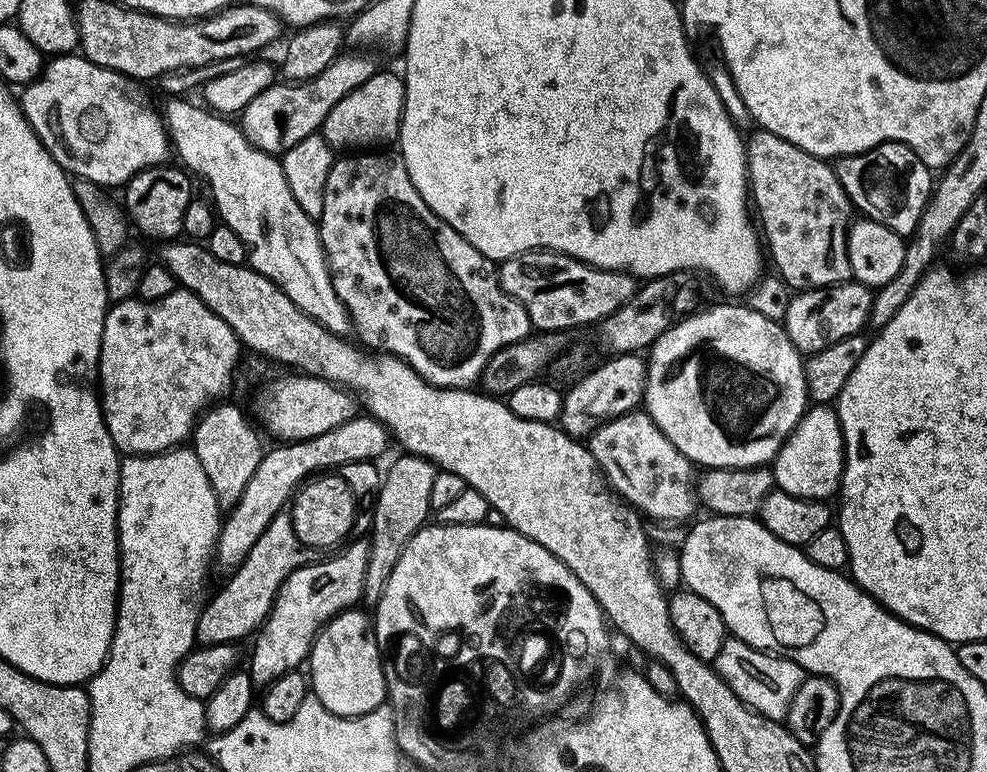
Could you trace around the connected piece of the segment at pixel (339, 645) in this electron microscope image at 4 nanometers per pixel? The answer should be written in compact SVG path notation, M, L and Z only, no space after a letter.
M345 610L328 621L317 633L306 661L306 668L310 673L311 695L319 699L322 706L326 706L326 710L330 710L335 716L360 716L364 712L373 712L385 703L384 696L386 700L386 673L376 647L374 620L369 613L367 616L366 613L358 611Z

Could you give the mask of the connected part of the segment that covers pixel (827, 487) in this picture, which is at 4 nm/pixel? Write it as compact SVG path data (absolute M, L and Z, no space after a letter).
M809 400L803 405L803 408L797 411L779 443L768 456L766 467L771 487L777 488L782 494L786 494L802 504L820 506L825 503L823 500L831 501L835 497L836 488L840 485L840 475L844 469L844 439L840 429L838 410L832 400Z

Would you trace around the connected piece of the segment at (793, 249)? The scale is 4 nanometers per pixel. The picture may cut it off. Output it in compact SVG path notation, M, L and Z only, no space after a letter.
M757 123L745 133L744 153L752 203L763 231L769 261L771 265L773 262L777 276L793 288L825 288L828 284L845 283L850 277L848 246L854 230L852 218L858 213L846 190L838 186L838 178L834 178L829 161L798 150L798 146L786 142L786 138L778 138L778 134Z

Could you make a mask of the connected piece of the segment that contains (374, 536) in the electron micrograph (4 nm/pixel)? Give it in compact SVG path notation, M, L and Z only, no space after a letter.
M400 454L400 457L383 473L380 482L380 493L375 507L372 508L372 526L370 529L369 562L366 567L363 603L374 606L380 601L380 595L386 590L386 582L390 582L390 574L394 574L394 566L398 566L398 558L402 558L402 550L414 538L418 529L429 523L428 512L433 511L430 502L430 489L434 486L437 465L420 456Z

